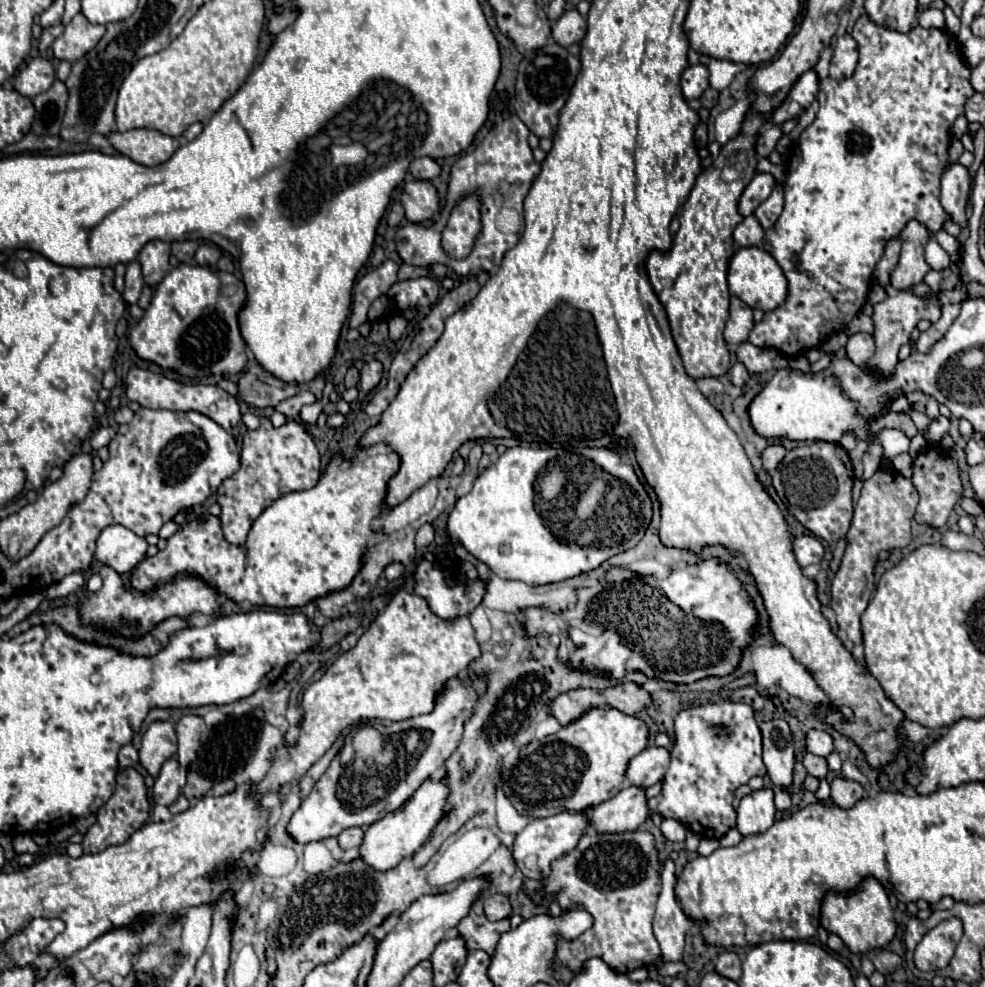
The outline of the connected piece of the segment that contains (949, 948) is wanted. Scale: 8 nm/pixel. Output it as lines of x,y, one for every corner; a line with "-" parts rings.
947,919
933,927
915,949
915,965
921,971
945,969
955,953
961,937
961,921

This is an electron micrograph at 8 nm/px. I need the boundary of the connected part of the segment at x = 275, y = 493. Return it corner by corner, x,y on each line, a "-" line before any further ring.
267,417
259,419
261,425
259,429
247,429
247,433
243,435
243,449
241,449
241,469
231,475
229,479
225,479
219,487
217,493
217,501
221,505
221,523
223,523
223,533
225,539
233,545
243,545
247,539
247,533
253,525
253,521
263,513
263,509
267,509
273,501
277,501
279,497
293,493
293,491
305,491
311,489
319,477
321,477
321,455
319,449
315,445
313,435
307,431
307,427
299,421
287,421
281,427
273,427
271,421

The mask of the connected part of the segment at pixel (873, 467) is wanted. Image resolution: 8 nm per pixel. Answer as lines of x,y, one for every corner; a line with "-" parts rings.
877,443
877,445
871,445
867,451
865,451
865,455
863,455
863,465
865,465
865,475
863,475
863,479
869,479
881,465
879,465
879,461
881,461
881,455
883,455
883,447

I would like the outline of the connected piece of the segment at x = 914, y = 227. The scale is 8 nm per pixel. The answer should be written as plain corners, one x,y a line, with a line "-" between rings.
909,221
901,233
901,257
891,273
891,287
909,289
923,281
931,269
925,261
925,245
929,241
929,229
919,221

